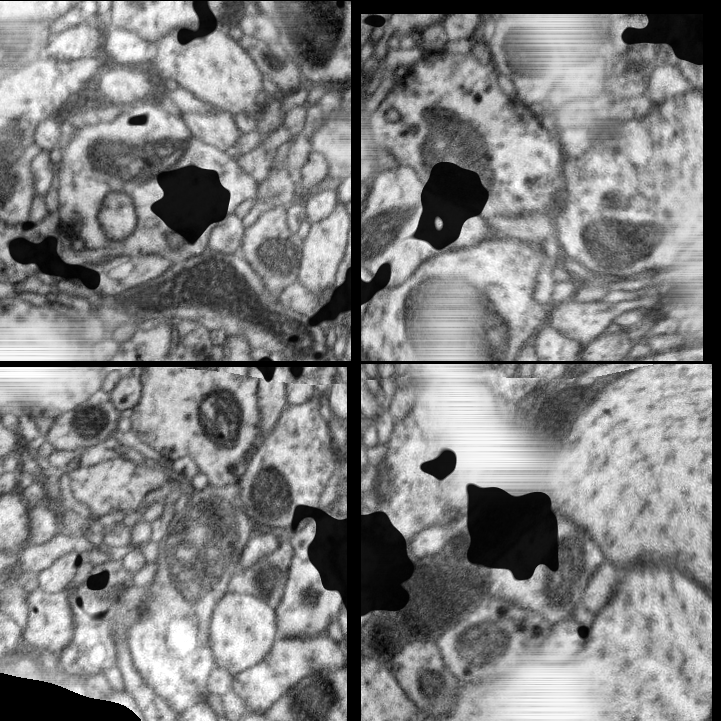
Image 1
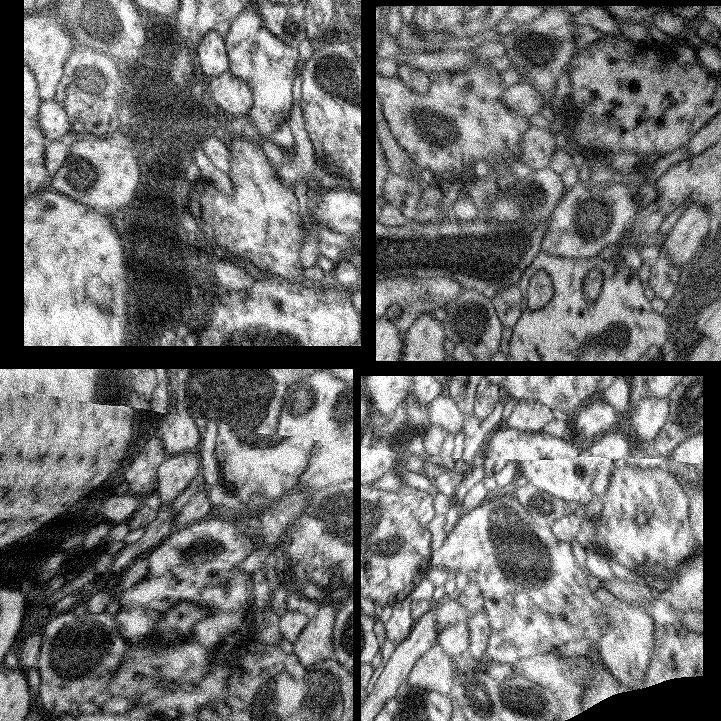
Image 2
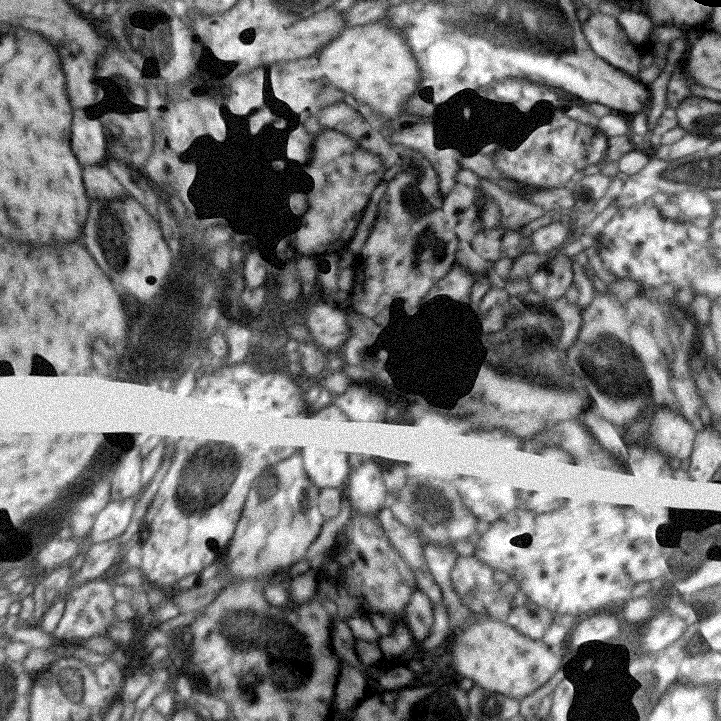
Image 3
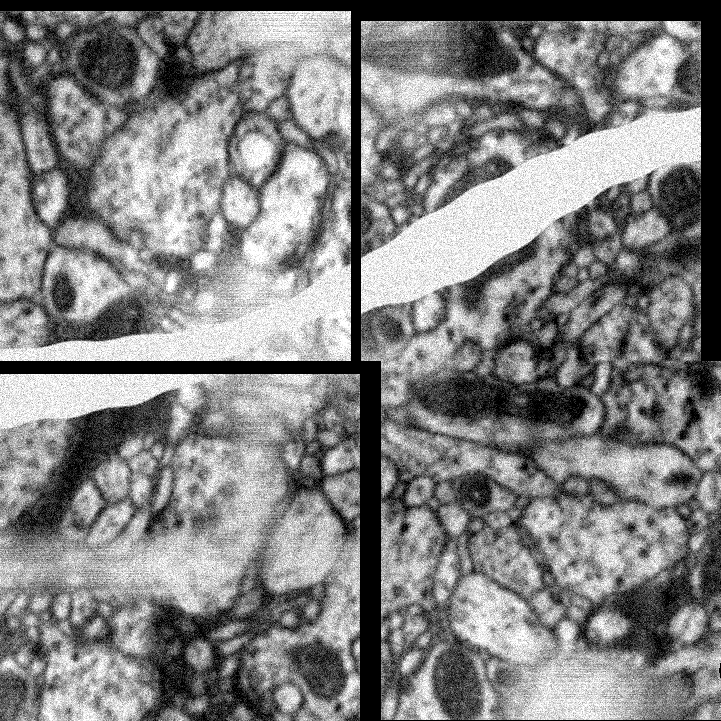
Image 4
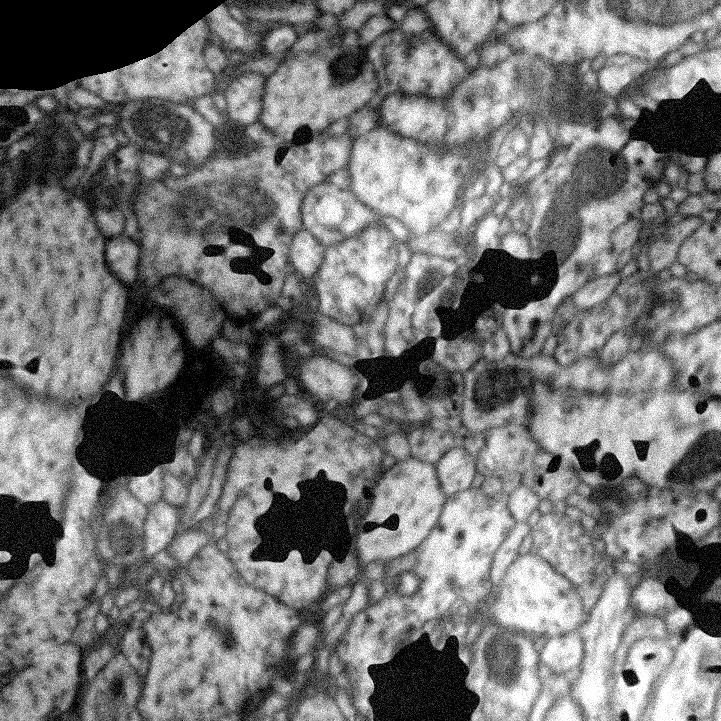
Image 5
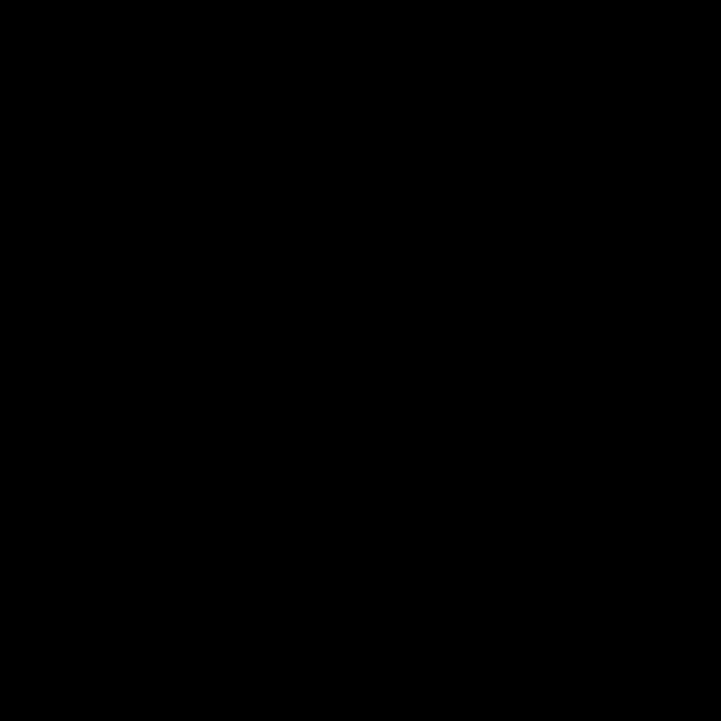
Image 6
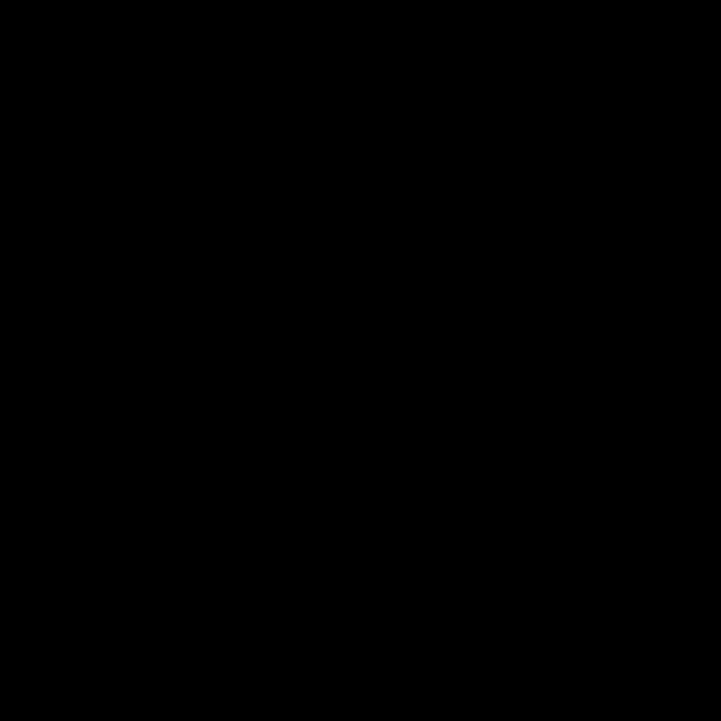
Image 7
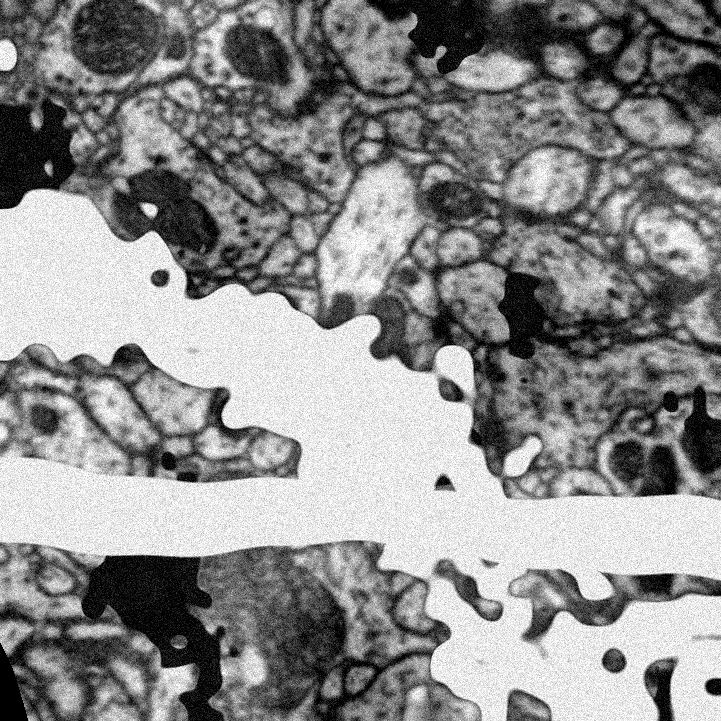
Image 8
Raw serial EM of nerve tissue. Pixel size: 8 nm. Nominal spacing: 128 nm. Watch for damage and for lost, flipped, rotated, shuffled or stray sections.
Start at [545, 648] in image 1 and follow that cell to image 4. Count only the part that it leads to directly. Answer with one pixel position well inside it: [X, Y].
[50, 192]

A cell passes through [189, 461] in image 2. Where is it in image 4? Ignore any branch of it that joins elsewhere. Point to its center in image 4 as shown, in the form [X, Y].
[115, 518]

